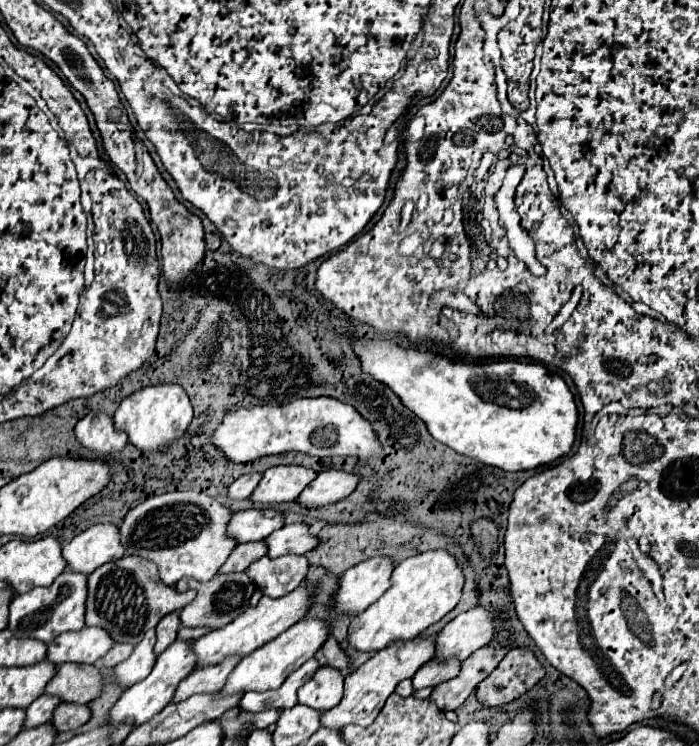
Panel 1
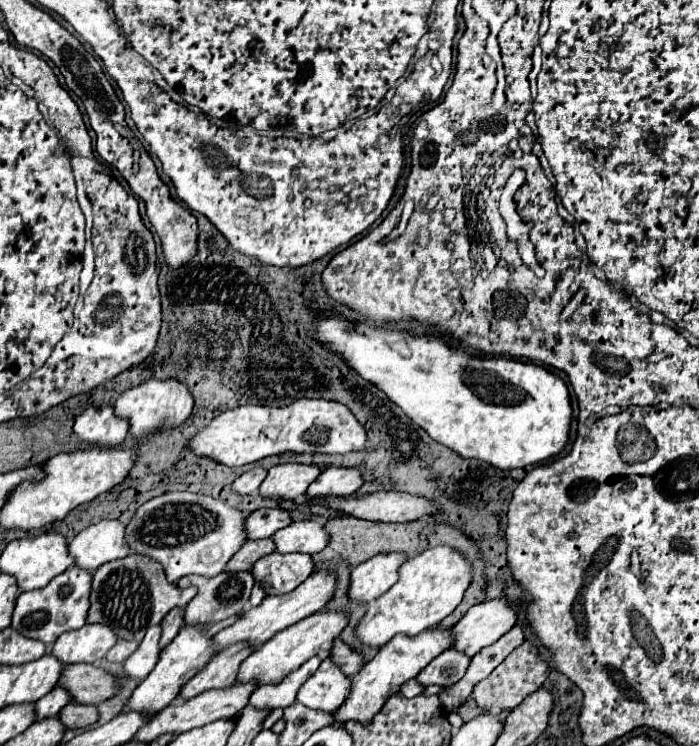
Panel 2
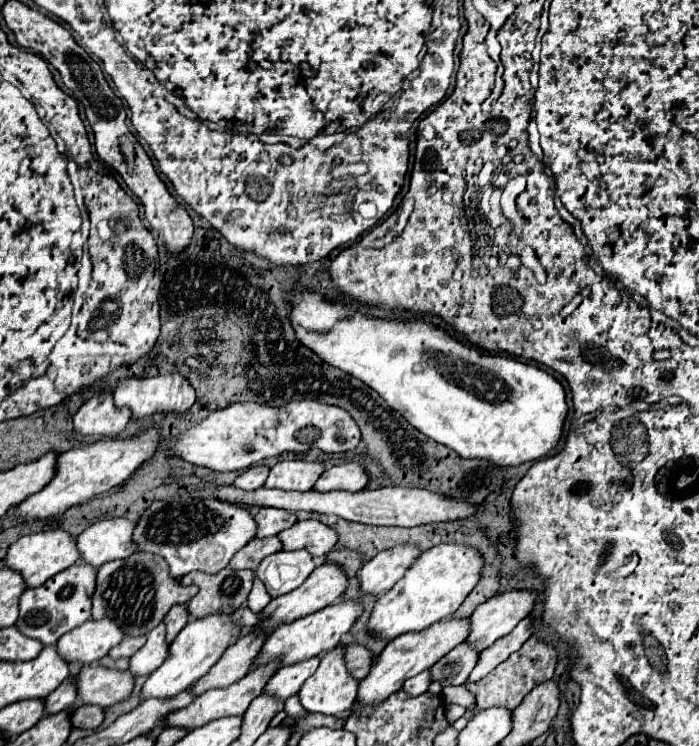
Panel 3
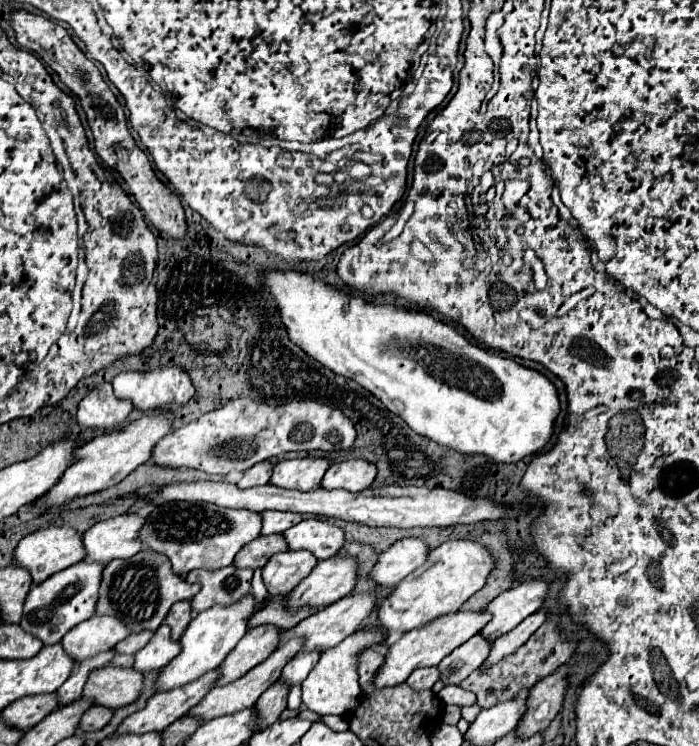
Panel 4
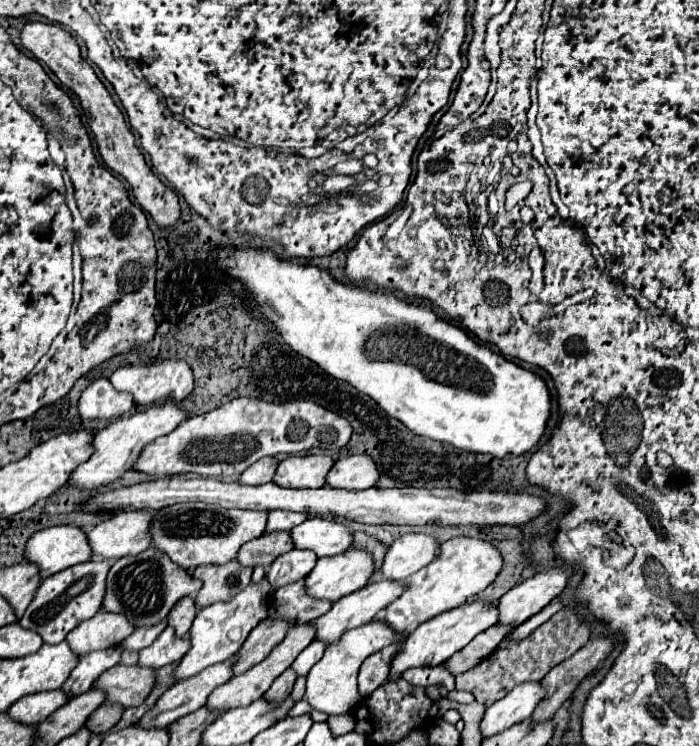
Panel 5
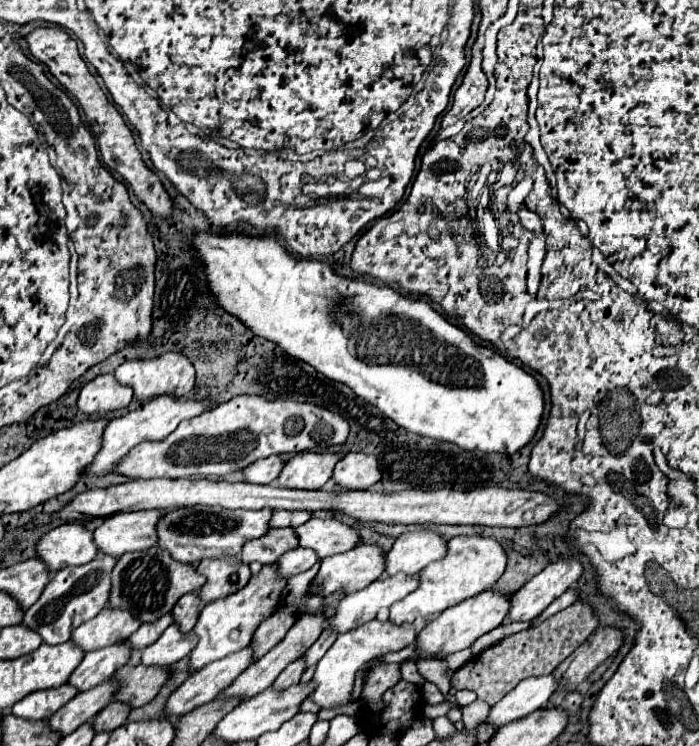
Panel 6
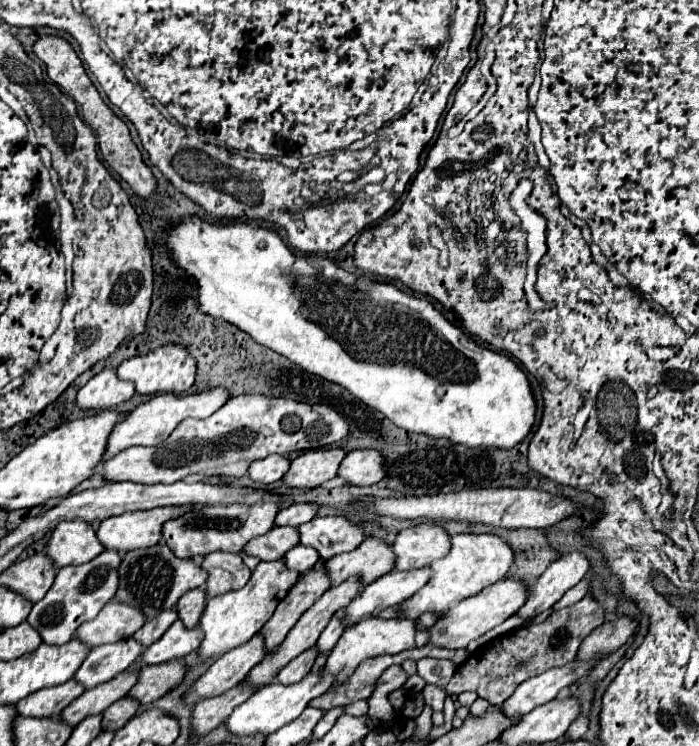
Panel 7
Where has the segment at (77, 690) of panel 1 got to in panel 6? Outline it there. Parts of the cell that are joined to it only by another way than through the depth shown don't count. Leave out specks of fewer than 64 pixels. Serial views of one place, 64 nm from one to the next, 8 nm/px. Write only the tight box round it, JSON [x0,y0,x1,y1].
[114,666,170,708]

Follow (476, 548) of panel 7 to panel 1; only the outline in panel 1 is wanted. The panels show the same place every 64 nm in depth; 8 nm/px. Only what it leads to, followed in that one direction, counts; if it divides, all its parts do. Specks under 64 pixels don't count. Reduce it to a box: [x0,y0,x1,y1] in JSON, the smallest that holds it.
[348,550,464,652]

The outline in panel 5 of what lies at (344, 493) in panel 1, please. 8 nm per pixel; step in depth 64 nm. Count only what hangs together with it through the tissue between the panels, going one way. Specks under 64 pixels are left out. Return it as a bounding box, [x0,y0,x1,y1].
[326,456,378,490]

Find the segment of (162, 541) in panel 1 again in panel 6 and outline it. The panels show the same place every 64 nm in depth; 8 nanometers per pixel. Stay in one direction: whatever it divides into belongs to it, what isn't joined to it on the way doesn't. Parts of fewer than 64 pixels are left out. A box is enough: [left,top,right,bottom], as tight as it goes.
[158,506,272,564]

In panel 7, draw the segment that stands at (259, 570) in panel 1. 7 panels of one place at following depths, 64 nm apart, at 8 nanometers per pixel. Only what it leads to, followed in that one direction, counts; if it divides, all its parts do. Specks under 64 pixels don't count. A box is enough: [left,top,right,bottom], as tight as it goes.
[284,544,320,574]

